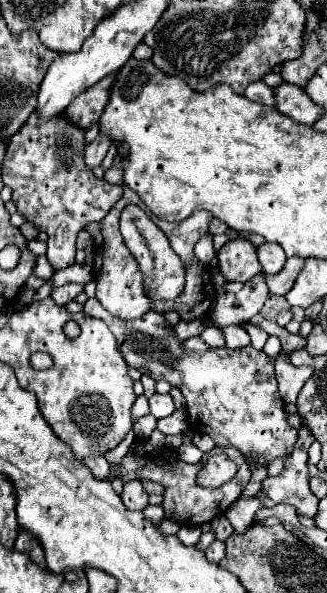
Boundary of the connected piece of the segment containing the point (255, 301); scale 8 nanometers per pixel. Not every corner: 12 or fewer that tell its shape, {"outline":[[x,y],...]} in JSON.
{"outline":[[263,275],[219,295],[209,317],[219,327],[247,323],[267,297]]}

